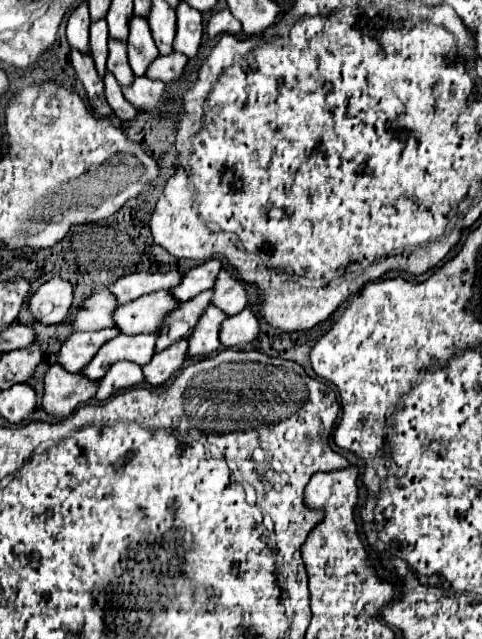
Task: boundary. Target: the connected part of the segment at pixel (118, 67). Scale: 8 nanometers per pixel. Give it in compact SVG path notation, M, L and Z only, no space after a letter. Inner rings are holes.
M108 40L108 62L106 68L114 74L120 86L132 84L134 72L128 68L128 58L126 58L126 42L124 40Z

